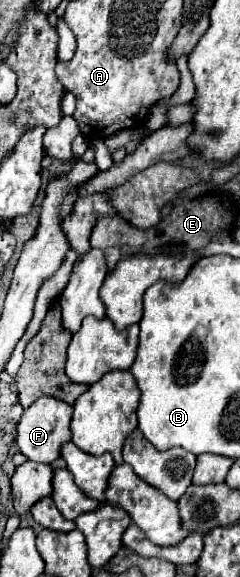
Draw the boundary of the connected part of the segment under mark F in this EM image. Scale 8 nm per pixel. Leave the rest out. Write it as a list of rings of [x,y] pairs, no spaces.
[[[42,396],[32,404],[28,410],[24,410],[22,420],[18,424],[18,436],[16,444],[20,452],[38,464],[50,464],[60,456],[60,446],[70,440],[70,418],[72,418],[72,406],[64,404],[62,400]]]

